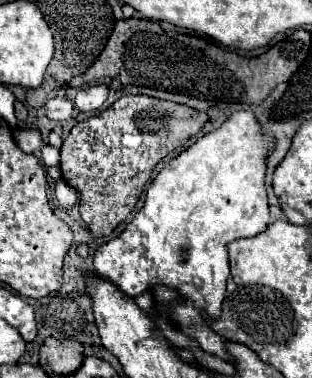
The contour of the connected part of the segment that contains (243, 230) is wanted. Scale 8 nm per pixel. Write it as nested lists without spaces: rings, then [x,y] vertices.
[[[235,111],[221,127],[199,137],[193,145],[165,163],[165,167],[147,189],[145,205],[125,227],[125,231],[119,233],[115,239],[105,241],[97,249],[95,271],[101,277],[111,279],[115,285],[119,285],[119,289],[129,297],[141,295],[149,287],[149,283],[157,285],[157,281],[163,281],[163,285],[177,289],[183,295],[183,303],[171,303],[176,328],[199,341],[201,349],[205,349],[207,353],[231,361],[225,351],[223,337],[213,333],[211,327],[205,323],[205,319],[201,317],[201,309],[207,309],[211,317],[219,315],[229,277],[227,243],[239,237],[255,237],[263,233],[269,225],[265,169],[267,159],[275,149],[275,137],[267,135],[261,129],[257,117],[251,111]]]

